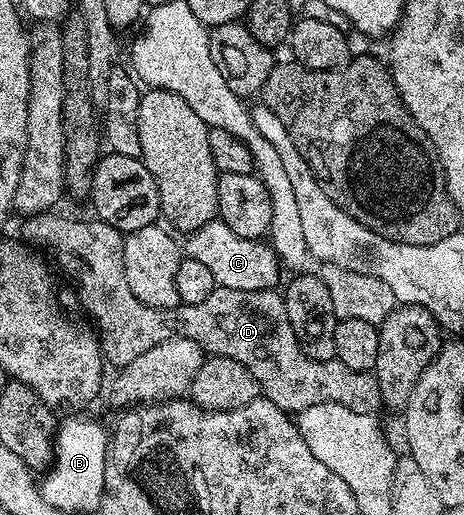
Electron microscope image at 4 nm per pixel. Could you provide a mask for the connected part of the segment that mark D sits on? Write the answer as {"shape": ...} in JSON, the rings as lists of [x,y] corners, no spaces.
{"shape":[[[51,211],[48,213],[37,213],[34,217],[27,217],[21,223],[22,234],[20,234],[23,242],[29,243],[31,246],[38,247],[38,244],[51,245],[54,248],[54,257],[58,260],[58,265],[67,273],[68,276],[74,277],[74,285],[78,288],[78,301],[86,308],[88,316],[94,320],[93,328],[96,330],[98,340],[102,347],[103,358],[107,362],[110,361],[114,367],[121,367],[132,363],[132,359],[136,359],[136,355],[144,355],[144,351],[148,351],[152,347],[156,347],[156,343],[160,343],[167,337],[187,337],[196,342],[199,347],[207,354],[216,357],[227,357],[228,359],[236,359],[236,363],[244,363],[244,367],[248,367],[248,371],[252,371],[252,375],[256,379],[261,396],[268,398],[272,403],[276,403],[276,407],[280,407],[285,413],[297,415],[304,412],[308,407],[316,407],[320,403],[340,403],[340,407],[348,407],[348,411],[360,411],[361,413],[377,414],[383,408],[382,396],[380,395],[380,387],[375,379],[373,372],[361,373],[360,371],[352,371],[352,367],[344,367],[344,363],[340,363],[337,359],[332,361],[313,361],[308,359],[308,355],[304,355],[302,350],[298,348],[298,340],[292,331],[292,323],[288,323],[288,315],[286,314],[286,303],[281,292],[274,289],[261,289],[260,291],[236,291],[235,289],[223,289],[216,287],[212,291],[212,295],[208,295],[208,299],[203,299],[201,303],[195,305],[178,304],[174,309],[157,309],[156,307],[148,307],[148,303],[140,303],[140,299],[136,299],[136,295],[132,295],[132,290],[128,288],[128,279],[124,279],[124,243],[126,238],[124,234],[116,227],[112,227],[108,223],[97,219],[91,221],[69,221],[66,217],[57,217],[57,212]]]}

